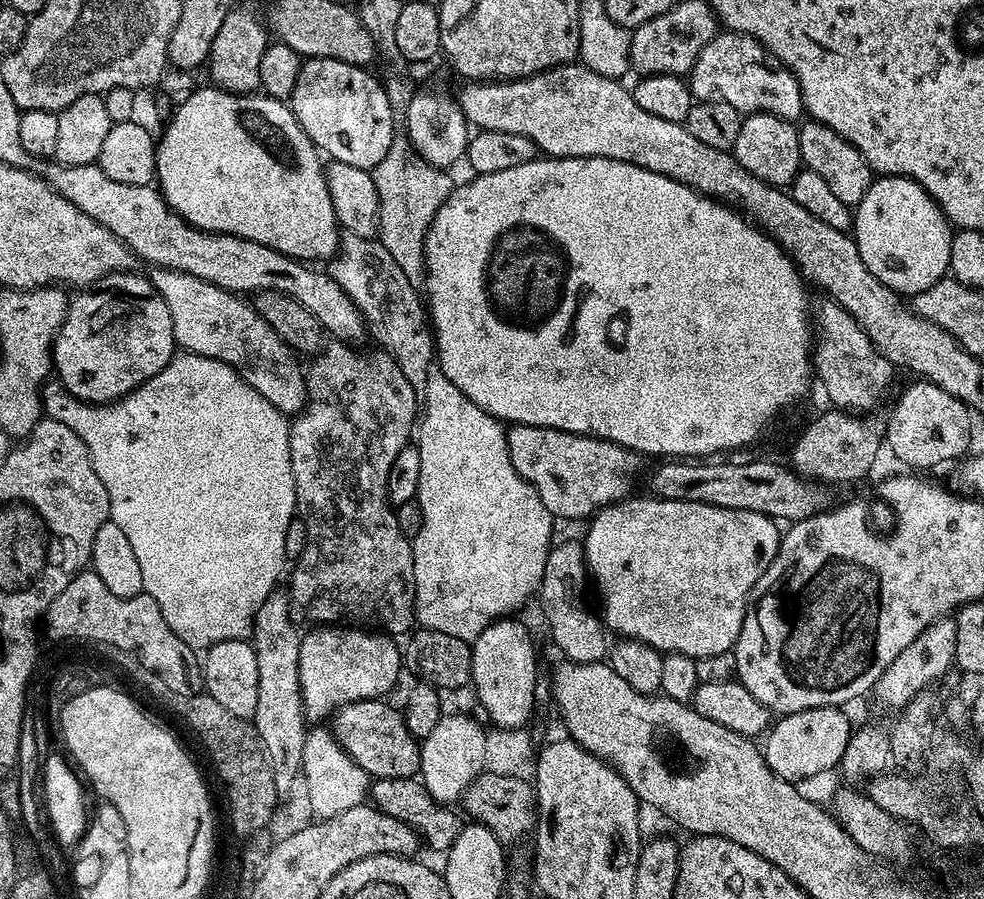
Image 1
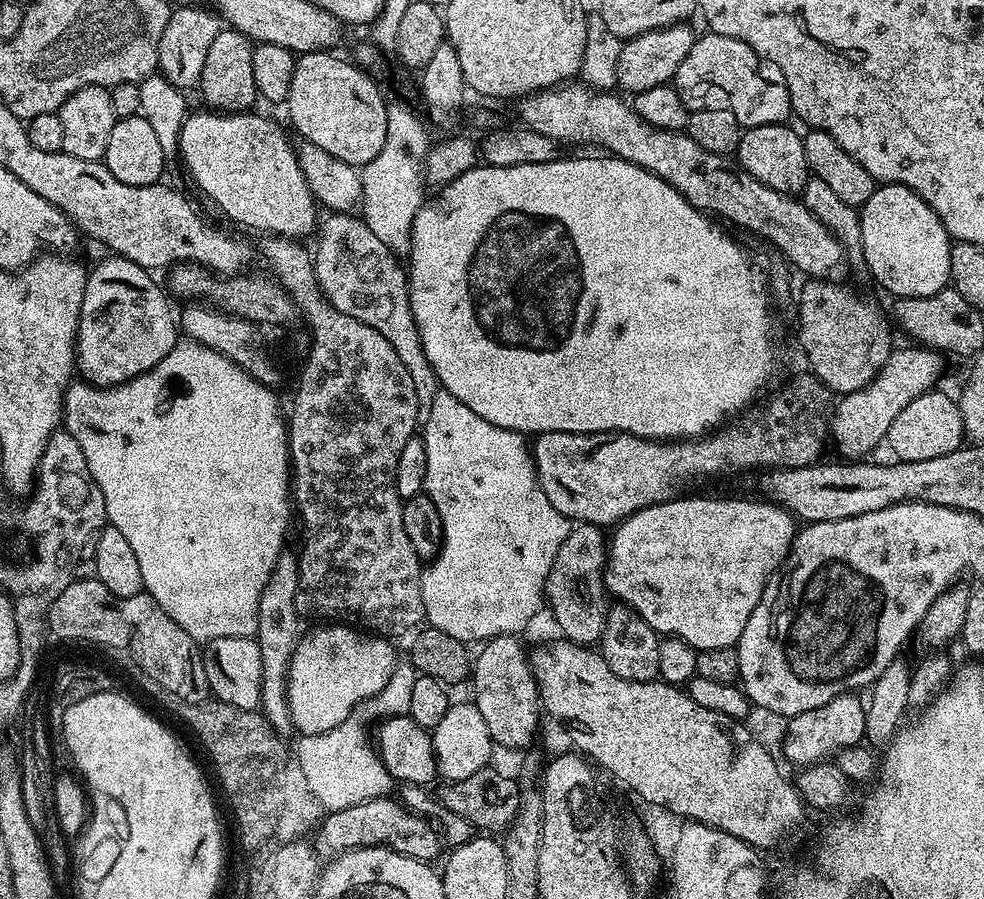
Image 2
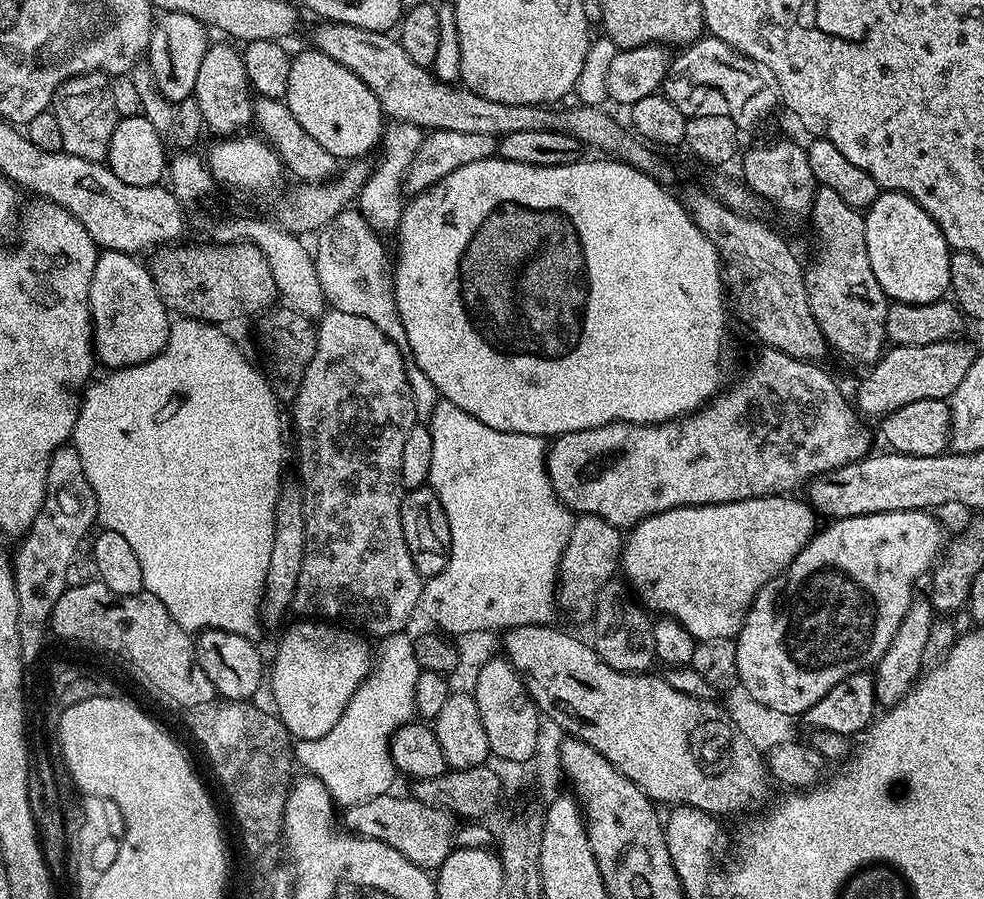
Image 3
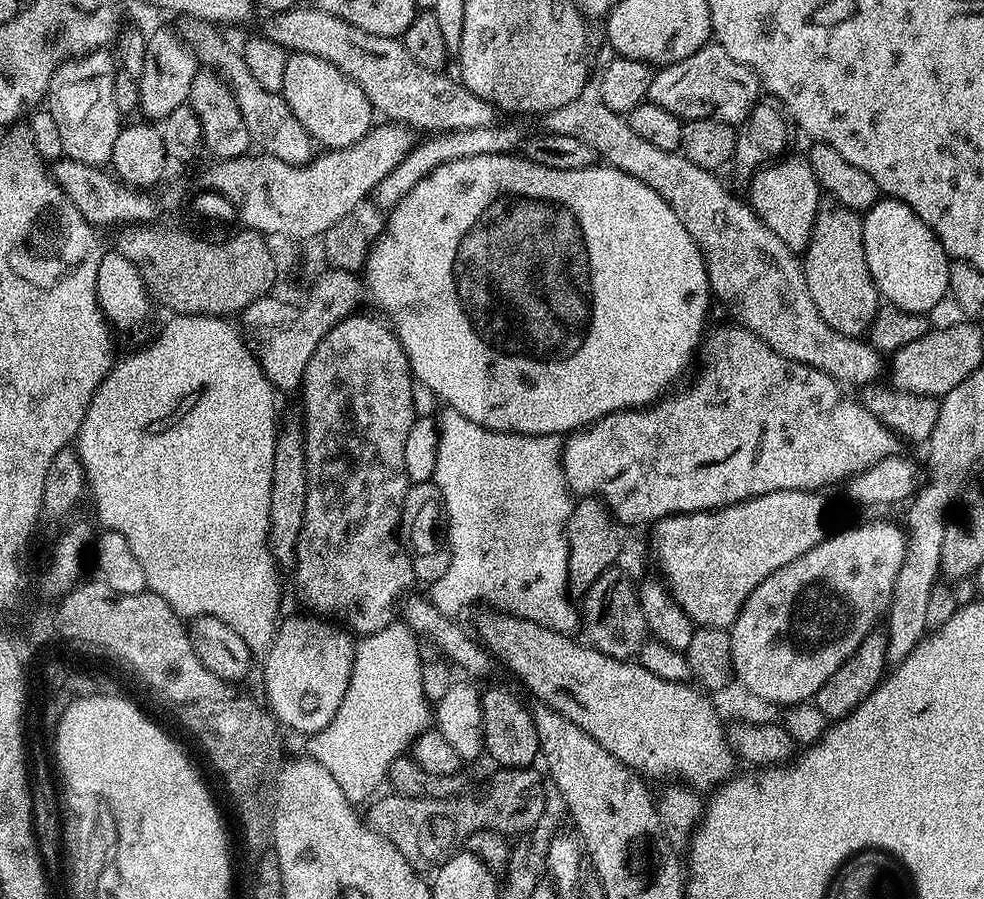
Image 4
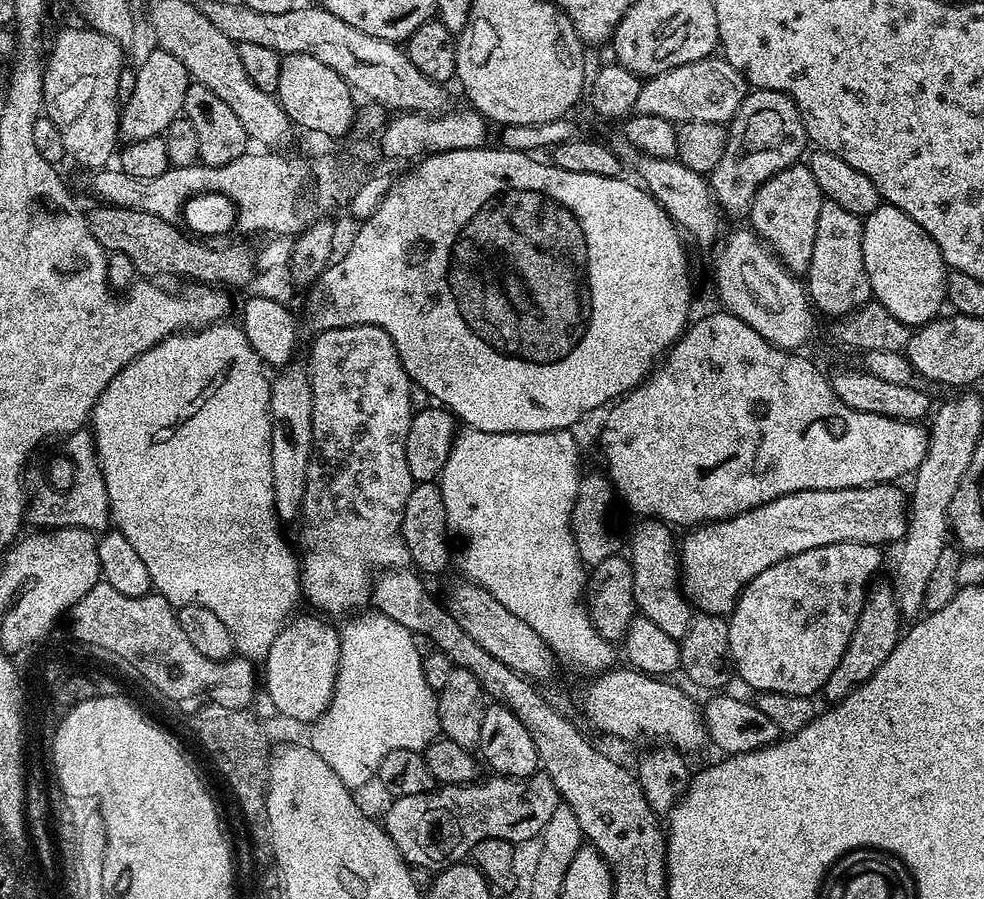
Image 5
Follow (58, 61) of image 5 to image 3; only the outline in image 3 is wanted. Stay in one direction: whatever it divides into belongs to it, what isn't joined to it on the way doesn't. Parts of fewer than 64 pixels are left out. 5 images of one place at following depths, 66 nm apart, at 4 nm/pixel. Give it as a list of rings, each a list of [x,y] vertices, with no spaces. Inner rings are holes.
[[[87,72],[62,82],[56,97],[52,100],[50,111],[58,118],[58,127],[62,129],[64,151],[87,160],[103,161],[107,157],[110,134],[114,134],[118,115],[110,80],[105,73]]]

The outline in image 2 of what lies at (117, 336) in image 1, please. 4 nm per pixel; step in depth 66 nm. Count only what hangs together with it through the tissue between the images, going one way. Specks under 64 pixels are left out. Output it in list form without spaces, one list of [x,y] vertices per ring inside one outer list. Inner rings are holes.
[[[115,254],[107,257],[109,260],[104,260],[101,264],[91,265],[88,281],[84,287],[84,297],[82,298],[82,310],[80,311],[80,325],[76,331],[76,366],[81,376],[87,383],[94,384],[98,388],[113,388],[116,384],[125,384],[127,380],[133,380],[138,374],[150,371],[154,366],[158,366],[158,362],[162,362],[162,358],[166,358],[166,354],[170,354],[170,350],[174,350],[178,339],[178,320],[172,316],[172,308],[168,305],[170,296],[163,287],[156,285],[156,280],[151,271],[142,266],[138,266],[134,262],[130,262],[125,256]]]

